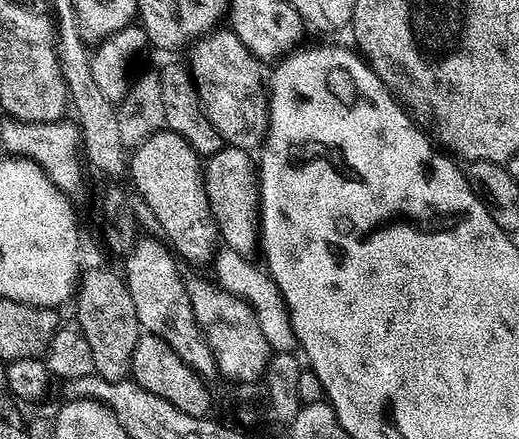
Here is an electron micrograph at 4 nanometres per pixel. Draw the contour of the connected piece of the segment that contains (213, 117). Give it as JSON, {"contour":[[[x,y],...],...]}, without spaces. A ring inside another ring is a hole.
{"contour":[[[217,28],[196,39],[187,54],[186,65],[210,124],[214,124],[227,145],[255,151],[263,143],[268,130],[266,70],[260,59],[254,57],[242,40],[238,40],[231,28]]]}

